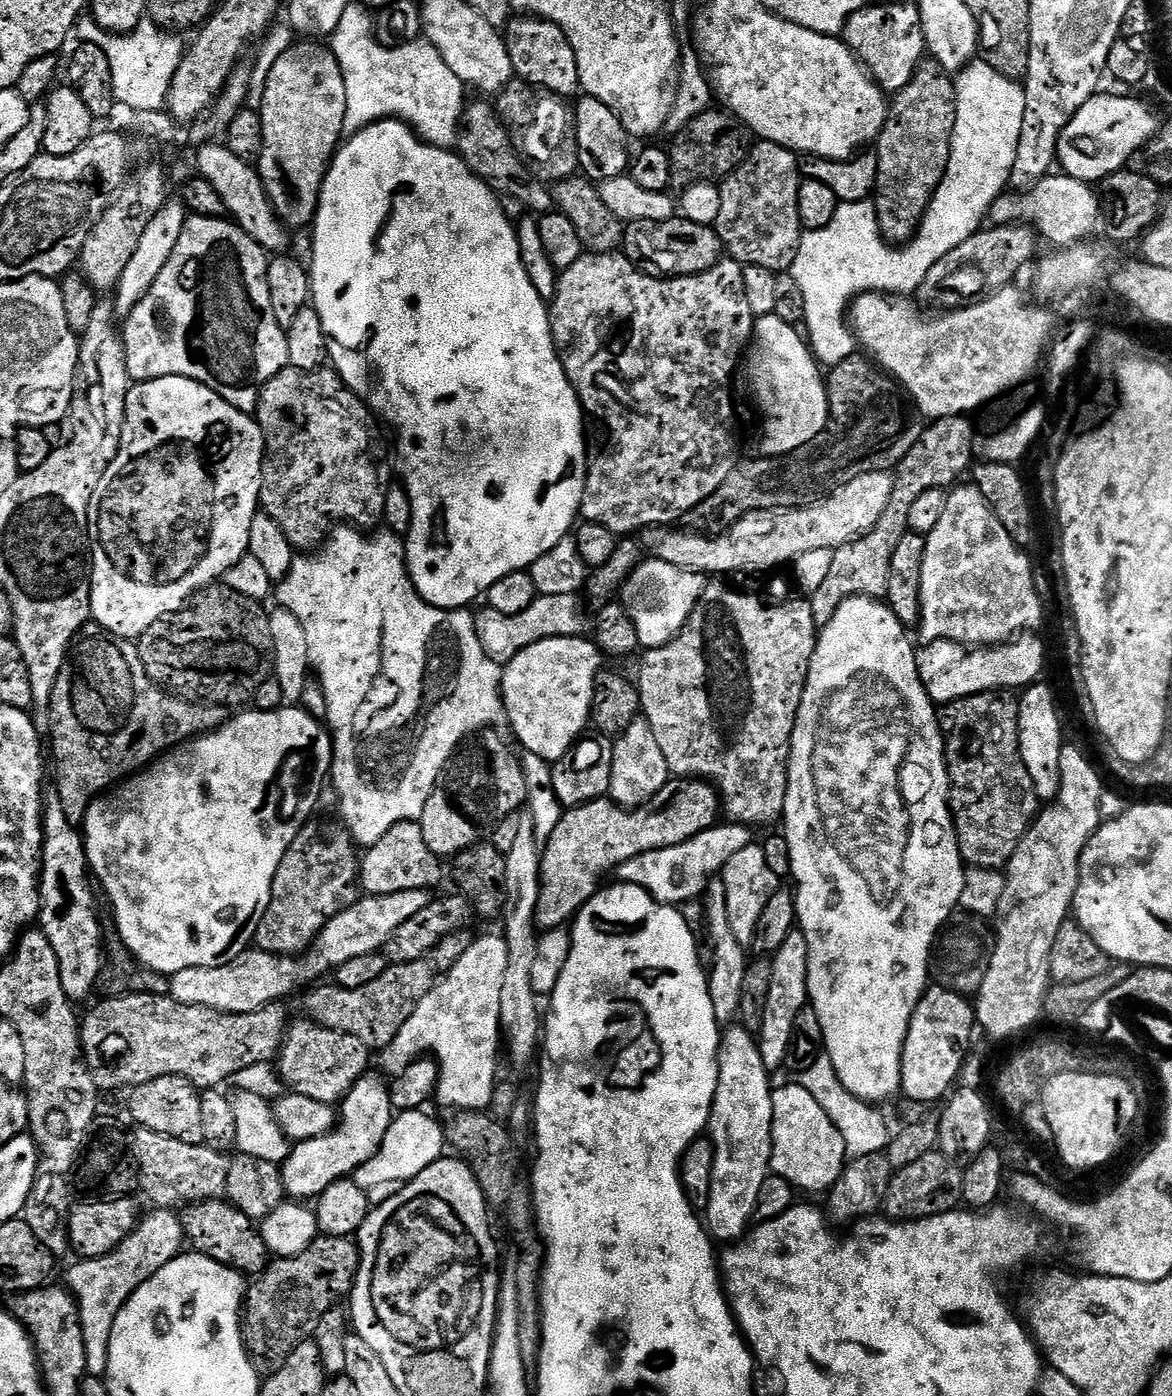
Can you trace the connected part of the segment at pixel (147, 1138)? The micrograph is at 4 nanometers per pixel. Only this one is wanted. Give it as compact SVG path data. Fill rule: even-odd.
M137 1127L135 1131L131 1141L140 1171L140 1188L153 1205L176 1210L199 1200L221 1199L227 1193L229 1157L225 1153L216 1152L205 1143L182 1142L149 1128Z

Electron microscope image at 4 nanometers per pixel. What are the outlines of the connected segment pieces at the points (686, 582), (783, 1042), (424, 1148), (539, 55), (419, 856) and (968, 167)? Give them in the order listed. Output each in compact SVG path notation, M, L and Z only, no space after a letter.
M641 559L618 593L619 603L623 604L634 622L634 630L638 630L641 649L666 646L682 631L694 606L702 598L705 583L705 573L670 566L670 562L661 560Z
M797 930L782 942L781 948L771 957L772 973L770 990L766 1002L762 1005L764 1017L760 1020L758 1043L762 1062L770 1069L785 1067L790 1050L790 1034L794 1034L794 1021L809 1003L808 998L808 947L803 932Z
M424 1110L402 1112L393 1119L378 1154L374 1154L374 1158L370 1158L354 1173L356 1185L367 1190L389 1181L413 1180L418 1174L422 1174L422 1170L426 1170L426 1166L445 1155L446 1141L441 1121L426 1113Z
M527 14L517 15L506 25L506 41L515 75L523 83L543 88L561 98L575 97L581 91L578 62L566 34L557 24Z
M407 820L382 834L374 846L363 853L360 860L359 887L370 896L398 894L406 890L436 890L446 872L440 869L441 857L435 856L422 838L422 830L415 820Z
M973 62L959 73L954 80L956 86L956 121L952 131L952 149L946 174L934 198L928 213L925 214L914 239L907 246L890 246L880 234L880 223L876 220L876 205L871 199L841 203L837 207L830 226L822 226L813 232L805 231L800 238L800 249L794 258L790 273L804 299L805 316L803 327L808 327L806 339L812 349L812 355L824 366L841 364L850 358L858 348L858 341L846 317L850 305L858 296L866 292L879 292L893 298L904 298L919 293L926 274L946 254L958 250L966 238L981 231L982 225L989 219L994 202L1005 195L1012 179L1014 158L1022 138L1022 122L1026 118L1026 94L1024 84L998 74L987 62Z

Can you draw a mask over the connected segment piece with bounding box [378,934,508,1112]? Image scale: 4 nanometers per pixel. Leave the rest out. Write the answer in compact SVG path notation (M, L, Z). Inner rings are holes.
M503 935L479 936L473 939L470 950L454 962L445 976L437 980L436 985L418 1002L414 1014L406 1018L406 1026L398 1030L394 1042L379 1049L379 1071L391 1078L402 1074L414 1061L431 1054L440 1065L440 1080L436 1084L435 1099L441 1100L448 1110L482 1112L489 1107L491 1095L498 1081L496 1075L496 1055L502 1052L502 1029L500 1027L500 1003L502 1002L502 978L508 965L508 944Z

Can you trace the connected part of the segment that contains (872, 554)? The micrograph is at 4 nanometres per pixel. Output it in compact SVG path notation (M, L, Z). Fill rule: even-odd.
M967 415L951 416L929 423L921 431L920 441L912 447L910 454L906 454L906 458L902 458L902 462L895 469L890 506L886 506L886 514L878 518L878 526L874 526L872 532L858 537L854 542L835 549L834 562L827 577L820 589L810 598L816 625L828 624L830 618L834 618L838 606L842 606L842 602L846 602L852 596L887 597L890 558L894 558L894 549L910 530L907 520L910 508L931 488L951 489L961 479L959 476L964 471L965 475L973 463L974 445L978 436L972 433L972 424L968 420L971 419Z

